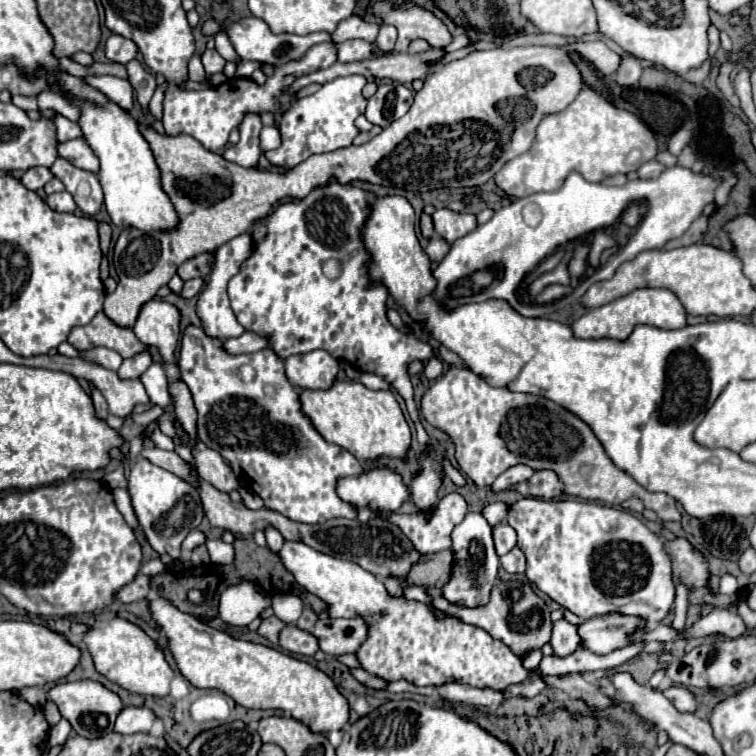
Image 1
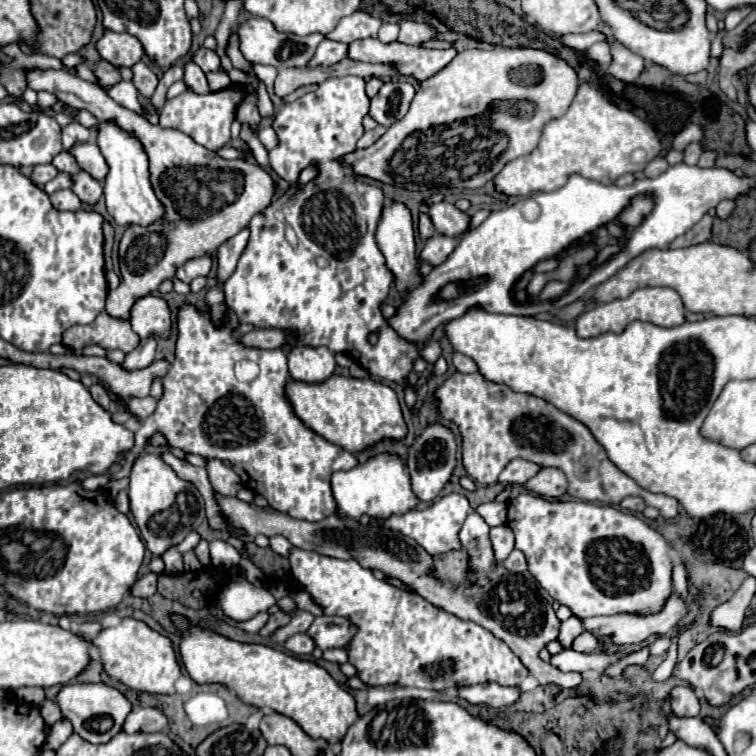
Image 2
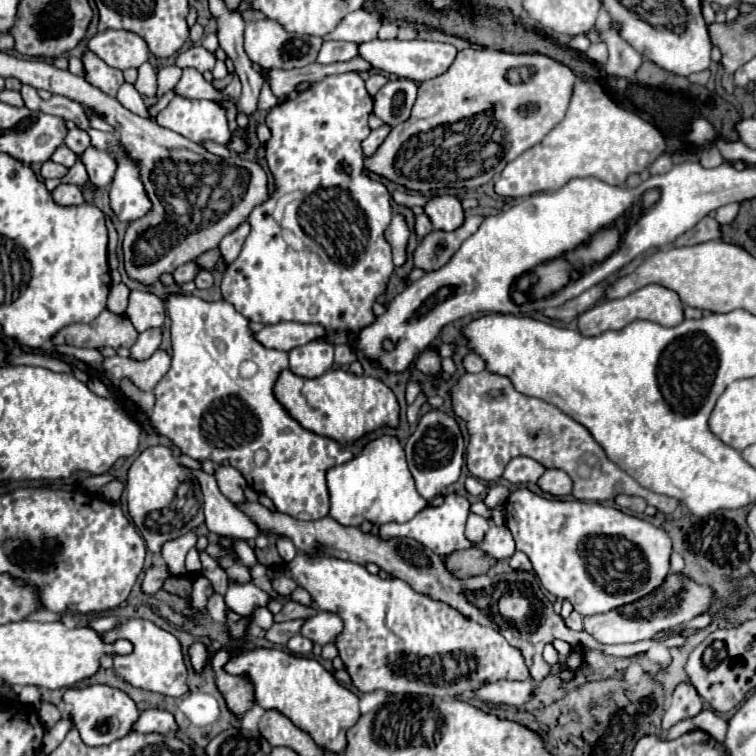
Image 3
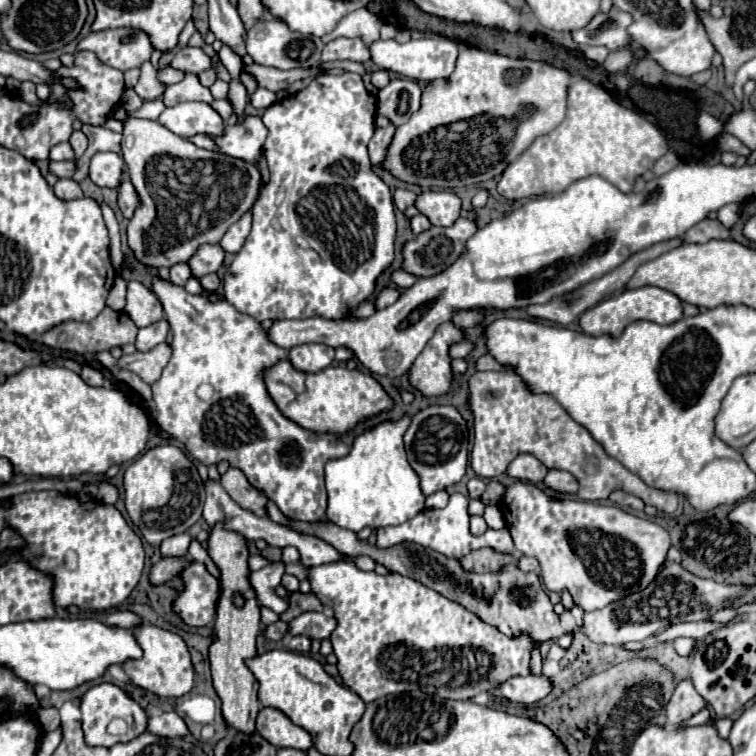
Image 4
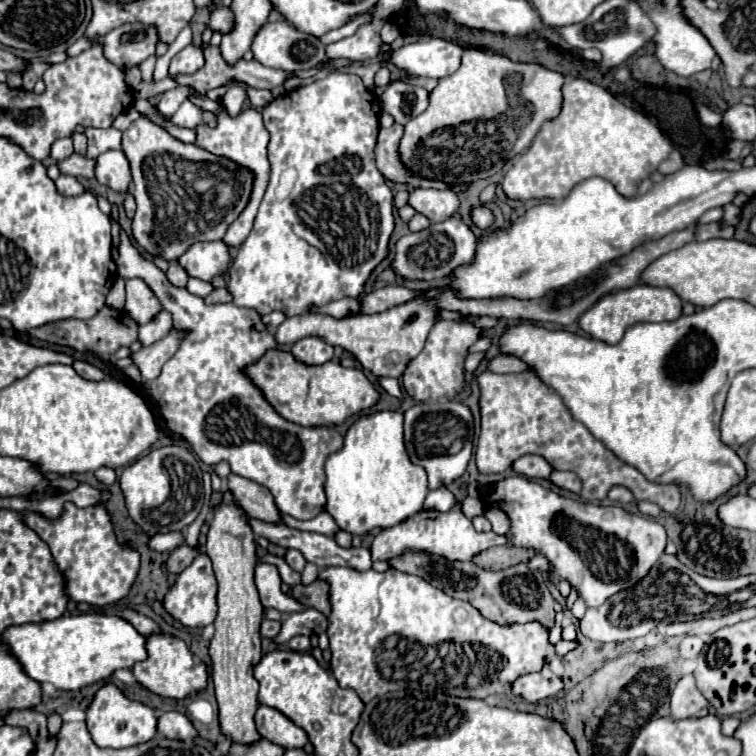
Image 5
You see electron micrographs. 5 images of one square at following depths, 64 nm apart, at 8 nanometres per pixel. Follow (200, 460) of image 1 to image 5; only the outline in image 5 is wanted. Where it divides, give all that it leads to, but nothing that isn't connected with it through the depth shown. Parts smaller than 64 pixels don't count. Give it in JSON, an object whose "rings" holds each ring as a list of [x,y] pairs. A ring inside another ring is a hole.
{"rings":[[[230,474],[228,476],[228,488],[232,490],[236,502],[244,508],[244,512],[250,518],[260,518],[260,522],[282,522],[282,514],[270,494],[268,488],[246,480],[242,476]]]}

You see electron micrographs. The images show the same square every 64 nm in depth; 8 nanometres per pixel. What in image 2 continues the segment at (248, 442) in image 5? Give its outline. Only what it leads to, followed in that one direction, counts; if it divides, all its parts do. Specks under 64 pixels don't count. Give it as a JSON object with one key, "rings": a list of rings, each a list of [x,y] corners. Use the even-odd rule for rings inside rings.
{"rings":[[[182,304],[176,310],[176,330],[178,330],[176,358],[170,366],[170,372],[162,378],[162,396],[158,400],[158,408],[142,422],[142,428],[136,432],[136,444],[127,454],[126,462],[119,472],[90,476],[82,482],[83,488],[102,489],[111,480],[129,477],[136,458],[142,453],[144,440],[150,438],[154,432],[162,432],[170,446],[180,448],[186,454],[200,454],[204,458],[218,458],[218,460],[228,458],[230,466],[242,478],[244,486],[264,496],[268,504],[278,512],[308,522],[318,522],[336,512],[336,502],[330,490],[330,474],[336,470],[348,470],[356,466],[358,462],[354,454],[324,440],[320,434],[312,432],[296,418],[292,406],[284,396],[284,382],[288,378],[286,352],[244,346],[244,342],[240,342],[240,334],[232,334],[236,326],[240,326],[240,320],[230,308],[228,308],[228,322],[224,322],[224,326],[212,326],[208,310],[198,310],[194,304]],[[240,360],[252,360],[260,366],[260,374],[248,384],[236,380],[234,364]]]}

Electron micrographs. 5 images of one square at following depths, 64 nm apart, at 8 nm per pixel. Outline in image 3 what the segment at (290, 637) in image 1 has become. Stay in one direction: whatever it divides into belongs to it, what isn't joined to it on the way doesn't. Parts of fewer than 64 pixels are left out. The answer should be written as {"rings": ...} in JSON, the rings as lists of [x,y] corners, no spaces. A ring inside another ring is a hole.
{"rings":[[[300,633],[293,636],[286,646],[294,654],[310,654],[312,652],[312,640],[304,638]]]}

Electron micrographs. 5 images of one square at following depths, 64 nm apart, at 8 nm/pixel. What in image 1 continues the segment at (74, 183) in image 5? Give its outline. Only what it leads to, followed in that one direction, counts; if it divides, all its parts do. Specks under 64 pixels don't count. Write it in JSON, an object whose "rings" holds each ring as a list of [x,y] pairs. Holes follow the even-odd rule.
{"rings":[[[64,190],[64,192],[58,192],[58,194],[50,194],[50,196],[46,198],[46,202],[48,202],[50,208],[54,208],[56,212],[76,212],[76,210],[78,210],[72,194],[68,194],[66,190]]]}

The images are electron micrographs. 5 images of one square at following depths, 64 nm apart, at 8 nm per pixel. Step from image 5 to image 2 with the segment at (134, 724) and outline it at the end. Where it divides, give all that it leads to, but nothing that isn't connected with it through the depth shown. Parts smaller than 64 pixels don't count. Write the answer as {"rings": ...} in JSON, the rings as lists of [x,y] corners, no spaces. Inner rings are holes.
{"rings":[[[66,684],[58,692],[58,706],[60,706],[64,718],[68,718],[72,722],[74,732],[92,744],[104,744],[110,738],[114,738],[118,732],[122,732],[124,718],[128,718],[130,710],[132,710],[130,700],[122,692],[118,692],[116,688],[106,686],[106,684]],[[104,718],[112,720],[112,726],[108,730],[100,730],[100,720],[104,720]]]}

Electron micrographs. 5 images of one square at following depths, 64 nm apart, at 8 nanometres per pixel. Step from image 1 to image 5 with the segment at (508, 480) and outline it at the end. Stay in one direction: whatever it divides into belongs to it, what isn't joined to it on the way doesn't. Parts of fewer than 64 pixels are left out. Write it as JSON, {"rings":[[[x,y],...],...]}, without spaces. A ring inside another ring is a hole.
{"rings":[[[532,454],[518,458],[518,460],[512,464],[512,468],[514,468],[518,474],[526,476],[526,478],[550,478],[550,474],[552,474],[552,470],[554,470],[544,458],[532,456]]]}

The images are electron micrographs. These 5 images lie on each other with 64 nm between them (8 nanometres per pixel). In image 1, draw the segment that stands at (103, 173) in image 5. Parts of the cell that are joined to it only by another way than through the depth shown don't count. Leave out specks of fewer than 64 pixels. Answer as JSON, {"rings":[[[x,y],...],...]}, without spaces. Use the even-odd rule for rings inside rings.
{"rings":[[[70,140],[66,144],[58,144],[58,154],[68,158],[74,166],[88,170],[92,174],[96,174],[96,170],[100,170],[100,160],[96,158],[96,154],[92,154],[92,148],[82,140]]]}

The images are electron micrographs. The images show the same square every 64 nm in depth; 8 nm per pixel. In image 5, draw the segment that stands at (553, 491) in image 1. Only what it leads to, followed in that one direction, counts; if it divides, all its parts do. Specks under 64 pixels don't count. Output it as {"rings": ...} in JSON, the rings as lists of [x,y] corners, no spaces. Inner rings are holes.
{"rings":[[[554,470],[552,476],[550,476],[550,480],[556,486],[566,488],[566,490],[570,490],[574,494],[580,494],[580,490],[582,490],[582,482],[578,480],[578,476],[574,472],[558,472],[558,470]]]}

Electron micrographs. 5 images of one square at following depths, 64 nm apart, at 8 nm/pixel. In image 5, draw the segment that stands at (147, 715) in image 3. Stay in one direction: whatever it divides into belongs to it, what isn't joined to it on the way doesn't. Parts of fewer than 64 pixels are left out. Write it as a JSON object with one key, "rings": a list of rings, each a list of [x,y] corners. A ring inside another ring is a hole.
{"rings":[[[164,712],[158,718],[158,734],[174,740],[194,740],[198,730],[184,712]]]}

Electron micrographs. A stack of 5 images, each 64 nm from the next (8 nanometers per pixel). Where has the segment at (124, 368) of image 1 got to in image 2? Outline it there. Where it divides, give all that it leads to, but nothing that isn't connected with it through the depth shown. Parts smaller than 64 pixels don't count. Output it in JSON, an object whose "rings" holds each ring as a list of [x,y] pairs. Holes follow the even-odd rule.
{"rings":[[[142,338],[140,346],[136,346],[136,350],[126,354],[124,360],[124,368],[128,370],[136,370],[136,368],[146,368],[156,354],[156,338]]]}

